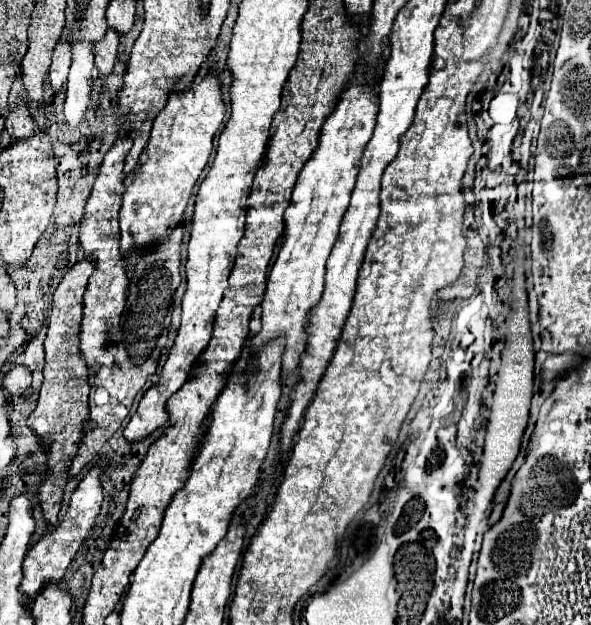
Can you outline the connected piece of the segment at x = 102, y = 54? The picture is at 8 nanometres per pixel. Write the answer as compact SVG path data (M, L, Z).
M107 29L103 41L95 43L95 67L99 73L107 75L113 71L117 45L119 45L119 35L113 29Z

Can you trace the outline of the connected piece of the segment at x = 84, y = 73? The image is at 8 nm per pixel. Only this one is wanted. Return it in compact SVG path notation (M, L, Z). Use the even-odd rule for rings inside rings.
M75 41L72 44L72 62L67 79L65 97L65 117L67 129L73 131L83 121L85 109L89 105L93 83L93 45L89 41Z

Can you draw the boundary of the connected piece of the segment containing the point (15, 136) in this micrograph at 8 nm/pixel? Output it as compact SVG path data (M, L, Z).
M21 99L17 105L9 109L9 115L5 117L5 129L11 133L13 141L31 137L31 131L35 131L35 123L25 99Z

